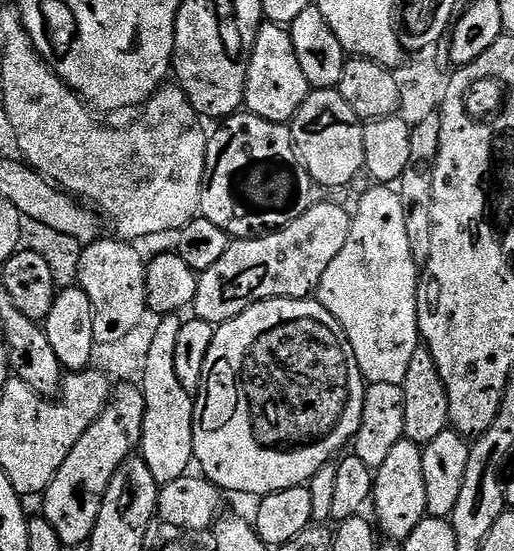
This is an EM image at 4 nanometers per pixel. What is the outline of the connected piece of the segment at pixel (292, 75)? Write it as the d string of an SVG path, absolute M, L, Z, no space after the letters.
M263 22L250 54L245 110L269 123L289 124L306 104L311 91L310 82L304 77L304 69L300 69L300 61L296 61L296 49L292 49L289 30L276 23Z

